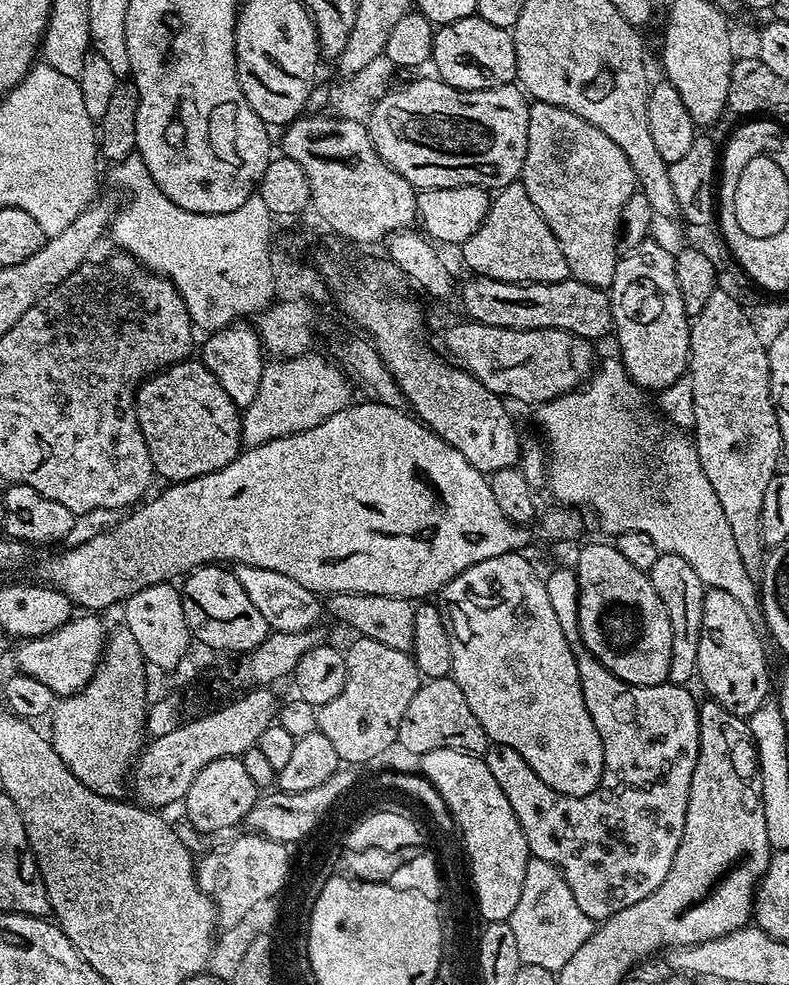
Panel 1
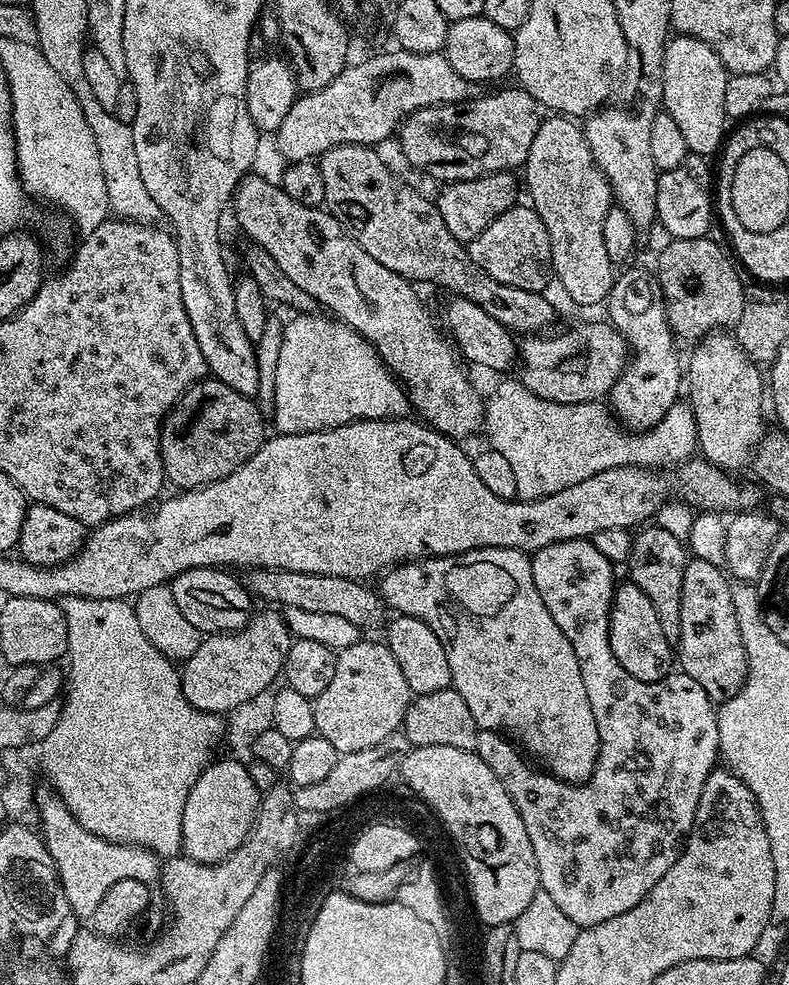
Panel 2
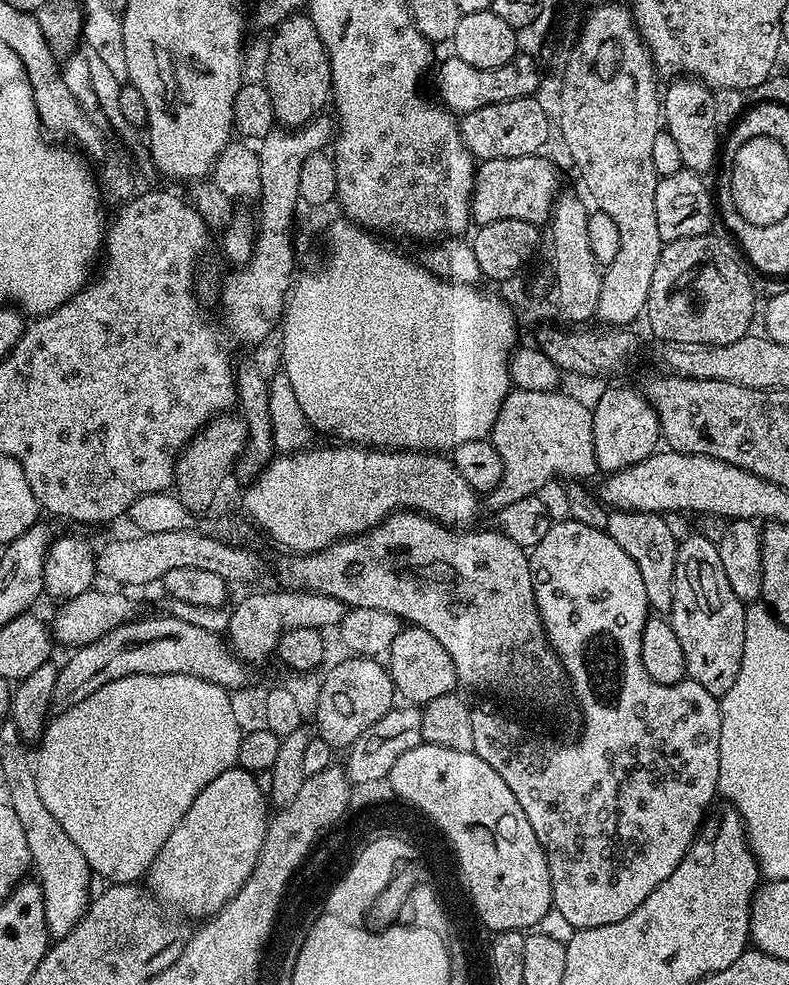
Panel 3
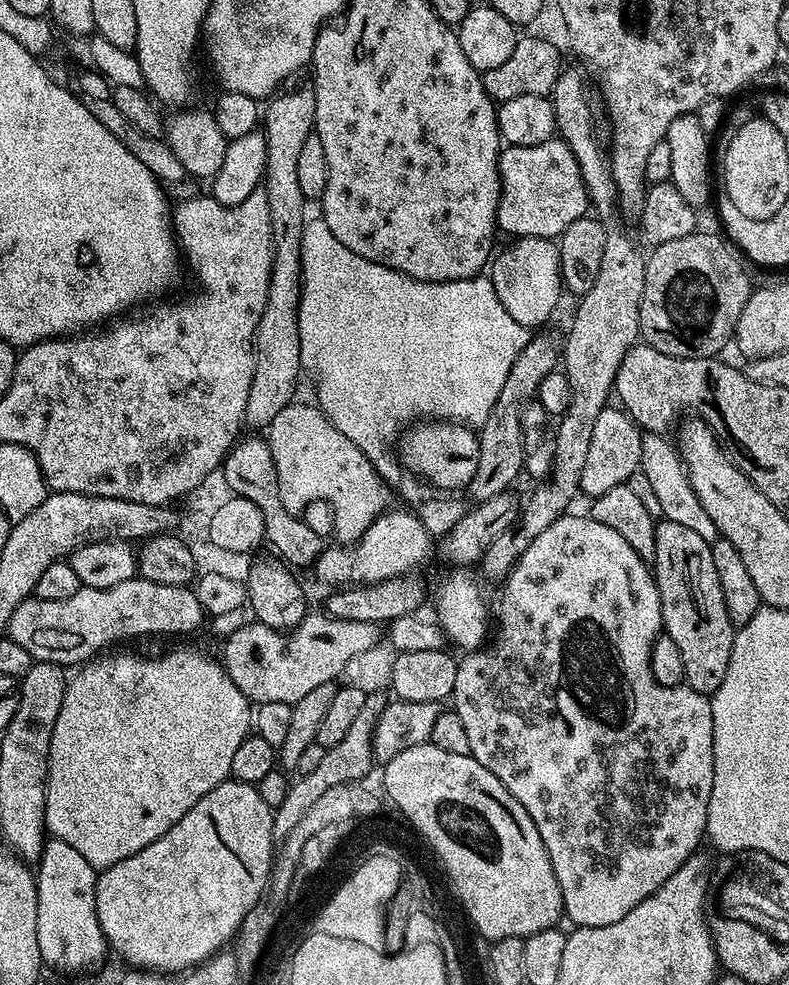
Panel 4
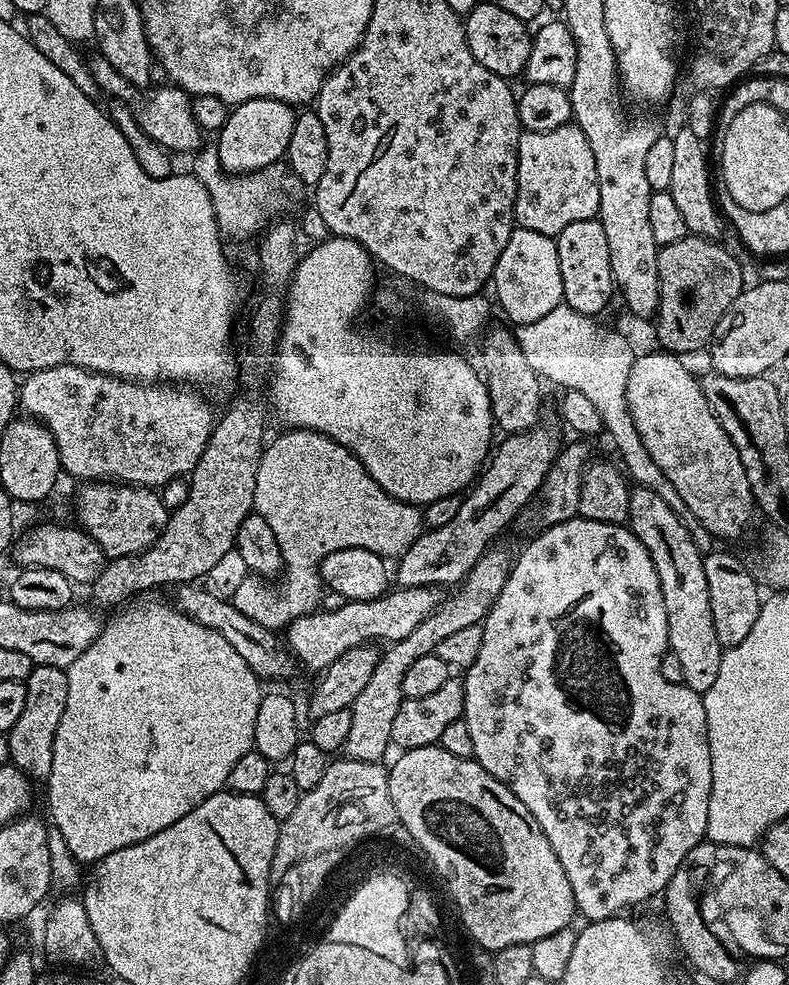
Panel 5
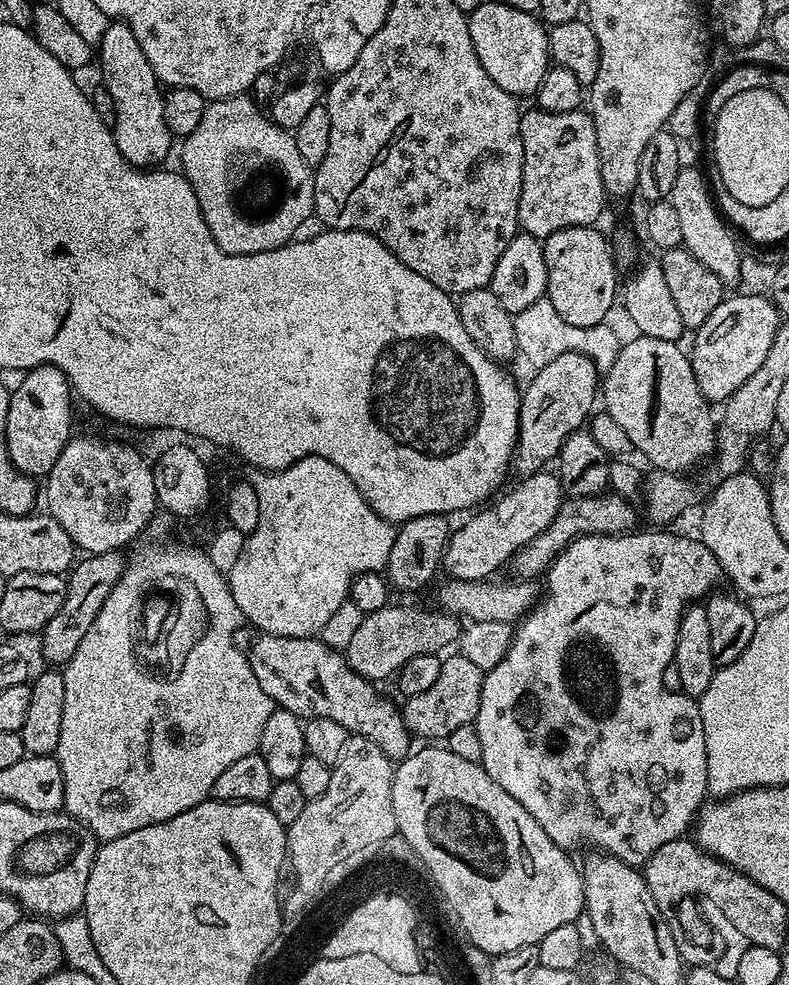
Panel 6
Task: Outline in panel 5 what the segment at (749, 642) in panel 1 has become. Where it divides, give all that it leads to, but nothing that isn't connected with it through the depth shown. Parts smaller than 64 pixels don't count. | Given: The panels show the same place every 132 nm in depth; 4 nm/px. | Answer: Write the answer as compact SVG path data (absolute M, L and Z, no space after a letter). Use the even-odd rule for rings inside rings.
M633 487L629 491L630 510L627 527L646 546L662 586L662 602L666 602L668 623L668 647L678 657L682 666L684 687L703 694L714 686L718 678L718 666L722 666L724 649L714 632L714 614L710 610L710 590L703 569L705 553L700 552L691 537L690 530L678 514L652 489Z

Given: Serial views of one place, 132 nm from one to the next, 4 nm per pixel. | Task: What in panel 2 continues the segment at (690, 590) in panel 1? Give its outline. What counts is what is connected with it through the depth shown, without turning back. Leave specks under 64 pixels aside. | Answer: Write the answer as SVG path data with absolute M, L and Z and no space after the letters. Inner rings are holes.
M652 526L641 527L633 535L632 553L628 559L626 568L627 571L632 571L632 576L630 576L631 583L636 584L638 590L642 590L642 594L646 594L646 598L650 598L650 602L654 602L654 610L658 614L658 622L662 622L662 630L666 634L668 641L673 646L676 646L680 643L680 631L682 630L682 578L684 568L688 564L690 556L686 551L685 541L681 537L679 540L670 529L648 527Z

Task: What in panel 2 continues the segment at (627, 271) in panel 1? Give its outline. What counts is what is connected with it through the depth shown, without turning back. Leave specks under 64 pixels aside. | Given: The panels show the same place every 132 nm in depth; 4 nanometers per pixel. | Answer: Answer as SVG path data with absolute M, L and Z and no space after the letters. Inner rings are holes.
M629 267L612 281L606 301L607 319L617 328L628 344L630 359L624 373L614 382L610 393L611 411L625 429L633 433L654 427L682 396L682 360L676 353L677 337L668 325L664 295L659 279L640 268Z

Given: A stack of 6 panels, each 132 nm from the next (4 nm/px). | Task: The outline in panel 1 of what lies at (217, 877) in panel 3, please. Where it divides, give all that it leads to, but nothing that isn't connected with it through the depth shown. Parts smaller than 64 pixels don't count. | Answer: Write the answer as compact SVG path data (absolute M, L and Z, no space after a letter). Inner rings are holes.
M224 757L212 761L206 766L190 790L185 794L182 808L186 815L187 823L191 824L197 832L220 832L223 828L232 828L236 823L247 821L248 812L258 799L258 789L253 779L246 774L241 757Z

